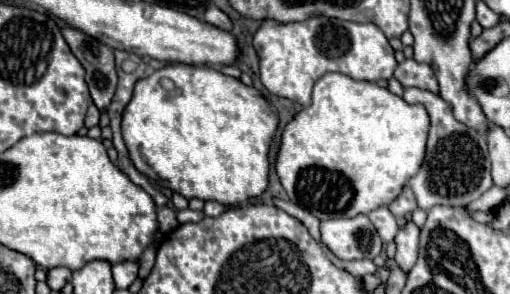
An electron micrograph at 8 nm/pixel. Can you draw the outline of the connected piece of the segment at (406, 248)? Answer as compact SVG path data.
M408 220L406 226L402 226L396 234L396 258L394 260L402 272L408 272L416 264L418 236L420 236L420 228L412 220Z

